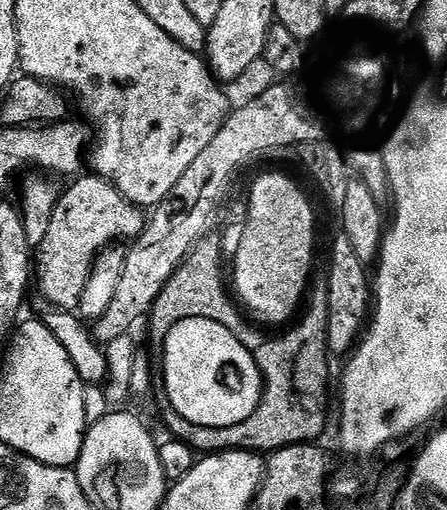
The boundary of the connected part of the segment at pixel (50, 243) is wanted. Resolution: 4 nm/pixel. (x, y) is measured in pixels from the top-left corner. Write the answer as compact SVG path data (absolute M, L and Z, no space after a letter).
M82 177L72 180L68 184L72 185L58 194L48 231L33 253L34 280L39 280L44 299L56 310L78 310L85 283L99 254L112 243L127 243L137 238L145 226L140 206L124 199L115 185L103 177Z

